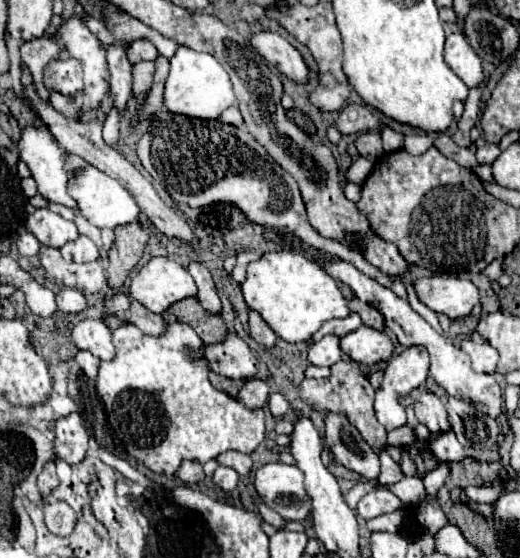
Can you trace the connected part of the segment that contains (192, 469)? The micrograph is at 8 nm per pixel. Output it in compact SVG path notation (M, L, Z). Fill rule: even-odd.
M184 460L176 472L176 476L184 482L184 484L196 484L204 480L204 470L202 464L194 462L194 460Z

